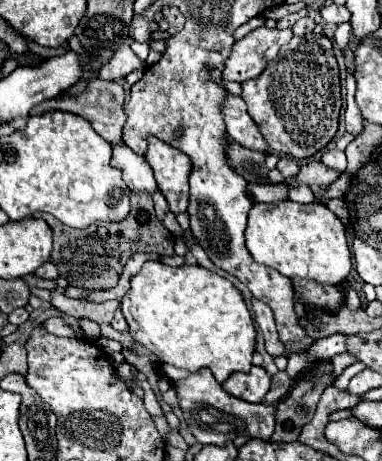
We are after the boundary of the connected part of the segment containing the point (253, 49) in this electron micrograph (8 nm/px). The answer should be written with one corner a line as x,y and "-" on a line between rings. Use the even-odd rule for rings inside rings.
261,26
241,40
235,42
231,50
231,58
227,58
227,68
223,70
223,78
235,82
247,82
257,78
265,66
279,54
281,46
285,46
293,38
293,32

